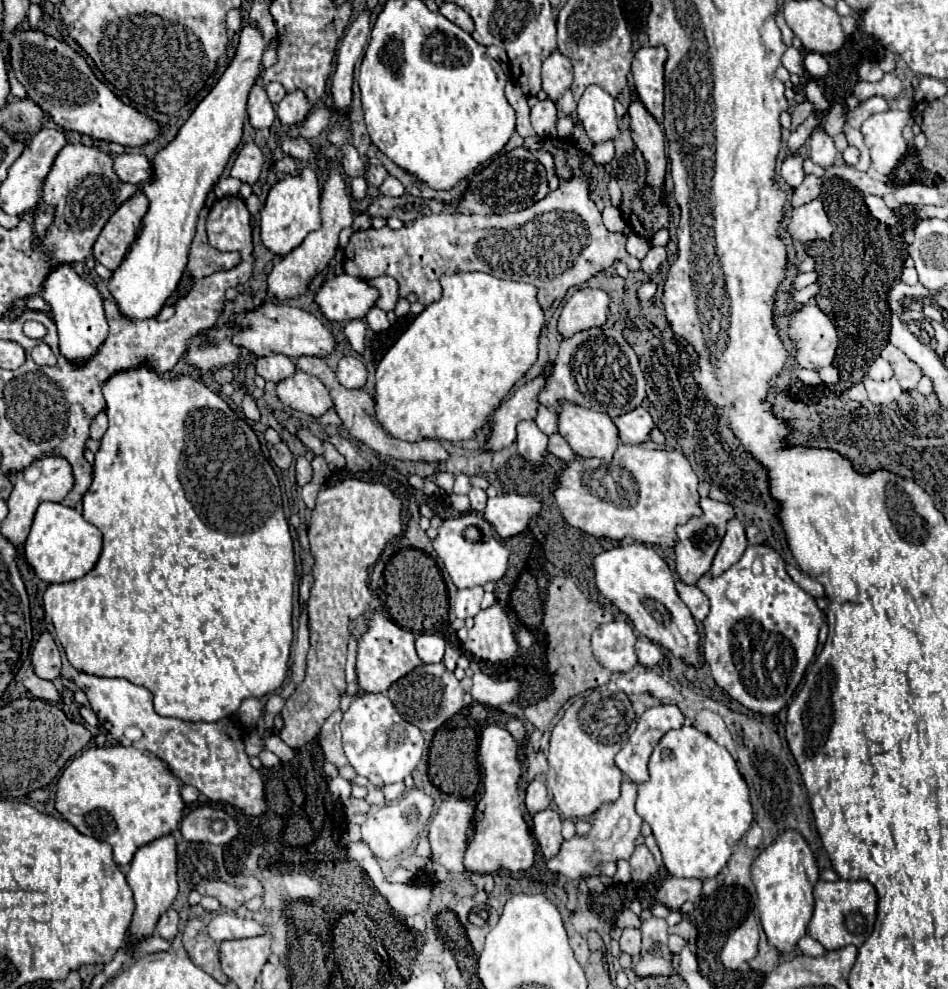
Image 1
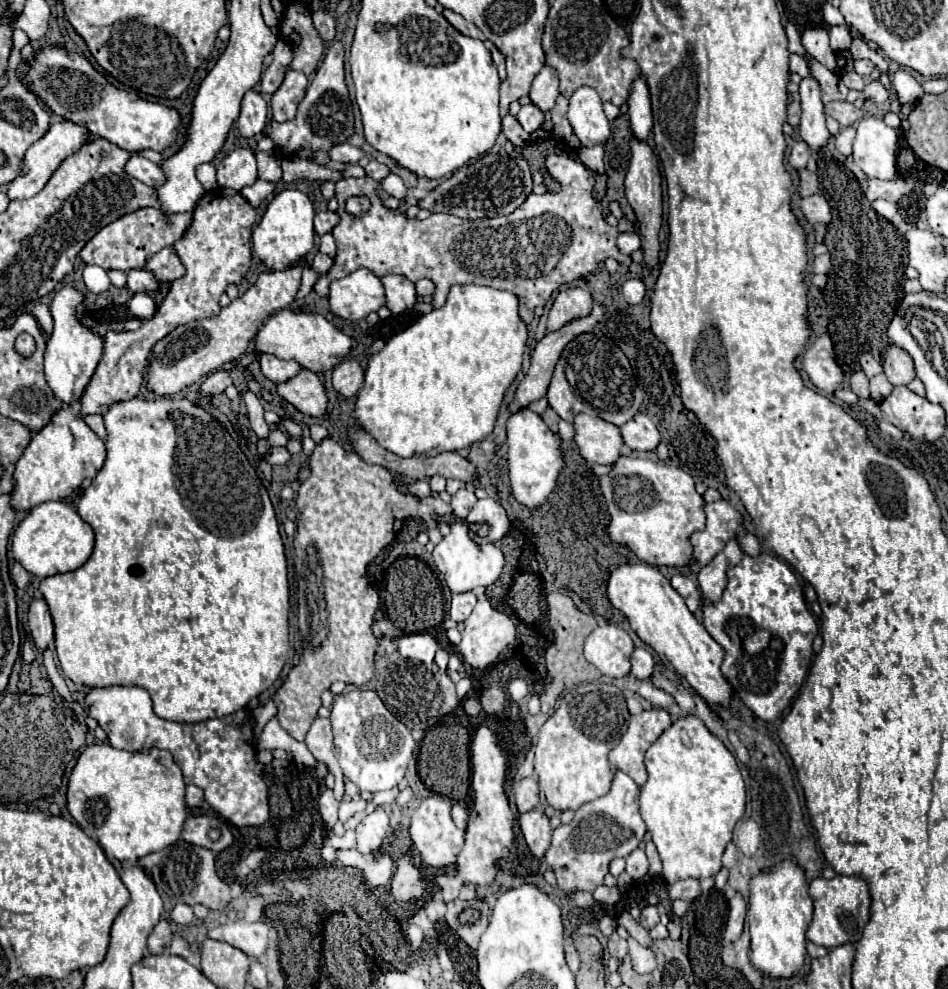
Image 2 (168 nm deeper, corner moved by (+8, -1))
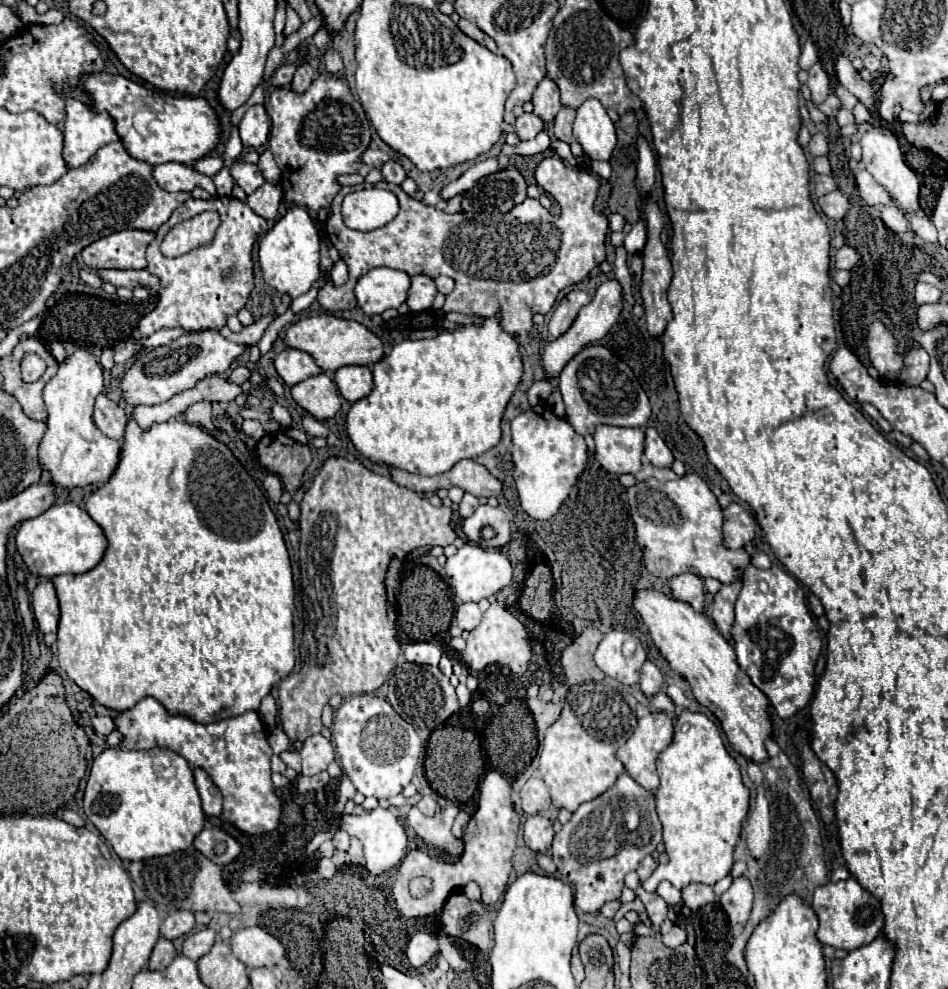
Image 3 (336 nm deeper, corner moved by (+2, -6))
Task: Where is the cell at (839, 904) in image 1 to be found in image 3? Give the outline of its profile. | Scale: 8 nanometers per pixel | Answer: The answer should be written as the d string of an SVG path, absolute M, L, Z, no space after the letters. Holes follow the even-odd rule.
M846 879L838 883L826 883L814 889L812 909L818 915L820 927L816 931L816 937L822 945L830 945L844 951L854 951L866 943L872 943L884 927L884 915L880 903L856 881Z

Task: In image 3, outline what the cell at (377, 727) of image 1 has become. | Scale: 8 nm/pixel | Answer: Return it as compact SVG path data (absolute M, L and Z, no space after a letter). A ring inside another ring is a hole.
M366 693L346 697L334 713L332 741L336 743L342 771L362 795L378 799L388 799L398 793L414 796L415 787L408 783L414 773L425 773L424 745L414 727L406 723L386 699Z

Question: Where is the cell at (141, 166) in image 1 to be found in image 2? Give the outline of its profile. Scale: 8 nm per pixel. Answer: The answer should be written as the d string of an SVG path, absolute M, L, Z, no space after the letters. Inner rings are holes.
M132 156L126 166L124 166L124 172L140 182L144 182L146 186L160 186L166 178L164 178L164 172L160 170L158 164L142 158L142 156Z

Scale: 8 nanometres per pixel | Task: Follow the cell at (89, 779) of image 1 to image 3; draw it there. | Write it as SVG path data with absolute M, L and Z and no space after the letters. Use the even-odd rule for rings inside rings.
M108 747L92 763L84 791L84 813L122 861L184 851L204 827L206 815L188 761L172 750L160 749L156 755L156 749L122 751Z

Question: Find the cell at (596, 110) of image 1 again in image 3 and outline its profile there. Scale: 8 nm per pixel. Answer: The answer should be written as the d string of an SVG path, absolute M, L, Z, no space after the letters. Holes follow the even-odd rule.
M586 99L580 109L576 109L574 137L588 159L610 161L616 147L616 131L598 99Z

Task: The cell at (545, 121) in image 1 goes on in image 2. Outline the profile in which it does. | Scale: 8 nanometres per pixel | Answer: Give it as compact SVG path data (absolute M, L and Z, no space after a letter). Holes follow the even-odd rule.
M528 104L528 106L522 106L520 112L518 112L518 122L522 124L522 128L526 132L534 132L538 128L542 128L542 122L544 122L544 112L534 106L534 104Z

